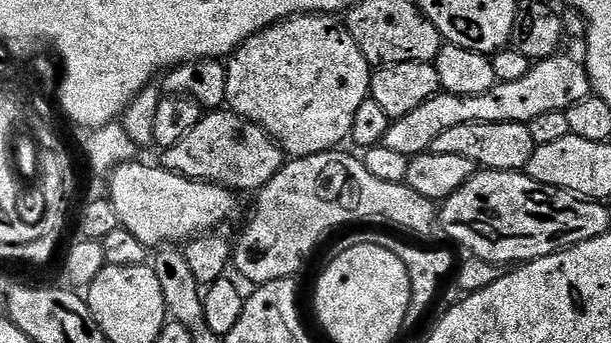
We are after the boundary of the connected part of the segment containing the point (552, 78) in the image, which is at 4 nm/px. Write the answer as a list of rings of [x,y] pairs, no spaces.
[[[543,58],[531,65],[528,76],[511,82],[499,82],[488,92],[480,96],[456,96],[439,92],[420,108],[408,112],[408,116],[393,119],[384,136],[381,145],[393,148],[395,152],[402,153],[405,158],[415,158],[417,154],[427,153],[436,140],[448,128],[456,128],[460,124],[496,124],[497,122],[524,122],[529,124],[544,112],[566,110],[572,104],[591,97],[590,77],[585,65],[574,58]]]

